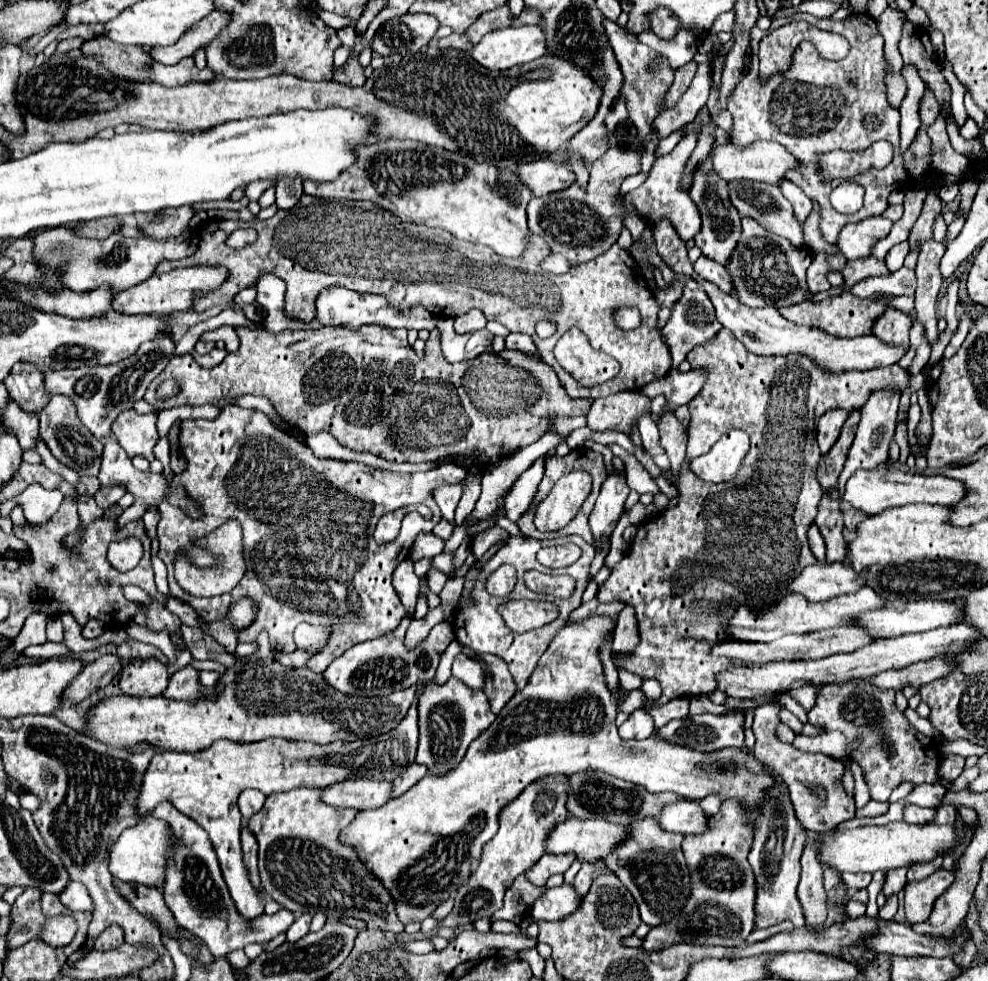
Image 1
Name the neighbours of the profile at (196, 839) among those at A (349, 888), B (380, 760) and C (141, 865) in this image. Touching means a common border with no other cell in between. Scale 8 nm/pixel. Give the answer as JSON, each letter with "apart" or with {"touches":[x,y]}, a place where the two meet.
{"A":{"touches":[289,910]},"B":{"touches":[216,856]},"C":{"touches":[169,845]}}

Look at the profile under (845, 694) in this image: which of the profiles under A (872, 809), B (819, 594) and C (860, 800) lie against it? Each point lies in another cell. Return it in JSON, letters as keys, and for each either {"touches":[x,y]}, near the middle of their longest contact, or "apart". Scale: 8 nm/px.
{"A":{"touches":[879,801]},"B":"apart","C":{"touches":[863,777]}}

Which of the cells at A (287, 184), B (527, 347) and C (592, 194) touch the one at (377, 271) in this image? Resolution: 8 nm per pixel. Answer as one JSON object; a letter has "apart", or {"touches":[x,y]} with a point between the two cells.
{"A":{"touches":[292,205]},"B":{"touches":[532,340]},"C":{"touches":[585,261]}}

